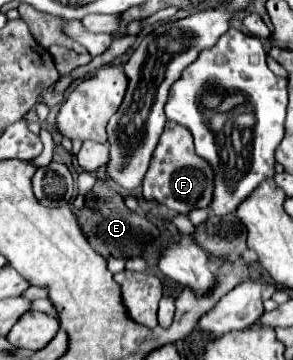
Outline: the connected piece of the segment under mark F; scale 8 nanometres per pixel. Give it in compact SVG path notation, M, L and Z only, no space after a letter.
M166 122L166 128L154 150L154 158L150 162L150 170L146 172L142 188L144 198L156 200L174 212L188 214L194 208L210 206L214 190L214 174L210 170L210 164L200 156L196 156L190 130L186 130L176 122Z

